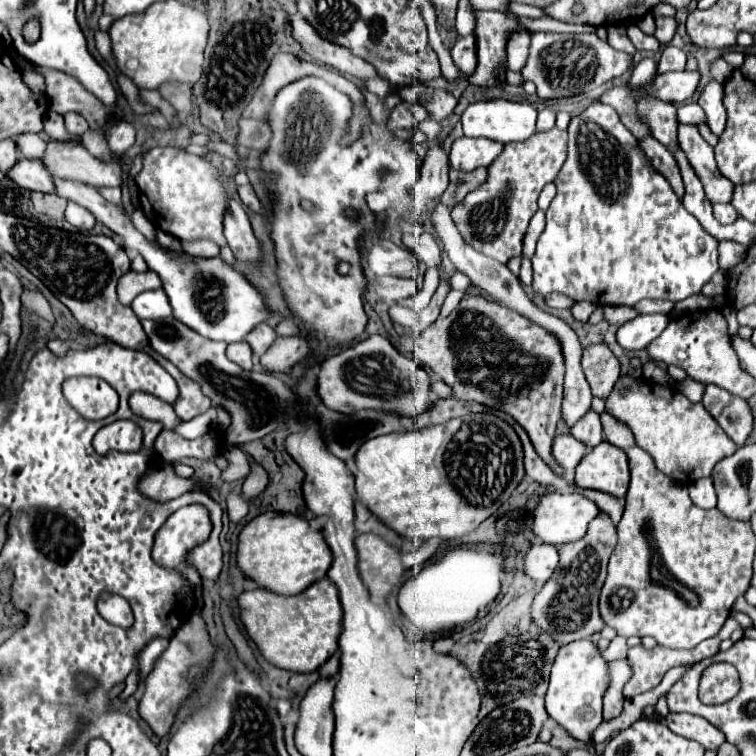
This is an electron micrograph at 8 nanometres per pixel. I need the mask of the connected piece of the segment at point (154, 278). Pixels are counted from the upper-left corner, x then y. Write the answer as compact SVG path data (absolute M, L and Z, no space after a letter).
M129 271L125 273L125 277L121 277L117 285L117 295L123 305L129 305L139 293L149 289L159 289L159 287L161 287L161 279L155 271L145 271L145 273Z

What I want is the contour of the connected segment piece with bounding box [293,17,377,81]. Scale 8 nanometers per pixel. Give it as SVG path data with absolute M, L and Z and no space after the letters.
M293 17L293 37L301 43L303 51L317 63L335 67L337 71L343 71L343 73L363 79L363 81L377 77L377 71L371 63L367 63L361 57L355 57L345 47L333 45L321 37L317 37L315 29L303 17Z

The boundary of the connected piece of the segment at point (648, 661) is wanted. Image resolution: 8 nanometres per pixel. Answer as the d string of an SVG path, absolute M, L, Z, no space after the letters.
M729 617L727 623L723 625L723 629L721 629L715 637L707 639L705 643L699 643L699 645L697 645L695 649L691 649L691 651L675 651L675 649L665 649L665 647L659 647L659 645L657 645L655 649L651 649L651 651L647 651L647 649L643 649L643 647L633 647L633 649L629 649L629 651L627 651L627 659L629 659L629 667L631 667L633 675L631 675L631 679L629 679L629 681L625 683L625 687L623 687L623 697L625 697L625 699L631 699L631 697L635 697L635 695L641 695L641 693L651 691L653 687L657 687L657 685L661 683L663 675L665 675L671 667L675 667L675 665L685 665L687 661L701 661L701 659L705 659L705 657L713 657L713 655L719 651L721 641L729 639L735 629L739 629L739 625L737 625L737 621L735 621L733 617Z

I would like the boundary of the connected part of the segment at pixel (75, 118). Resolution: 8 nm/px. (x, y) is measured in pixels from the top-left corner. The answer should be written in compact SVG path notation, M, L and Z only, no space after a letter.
M67 113L65 115L65 127L71 135L81 135L81 133L85 133L85 129L89 129L87 121L79 113Z

